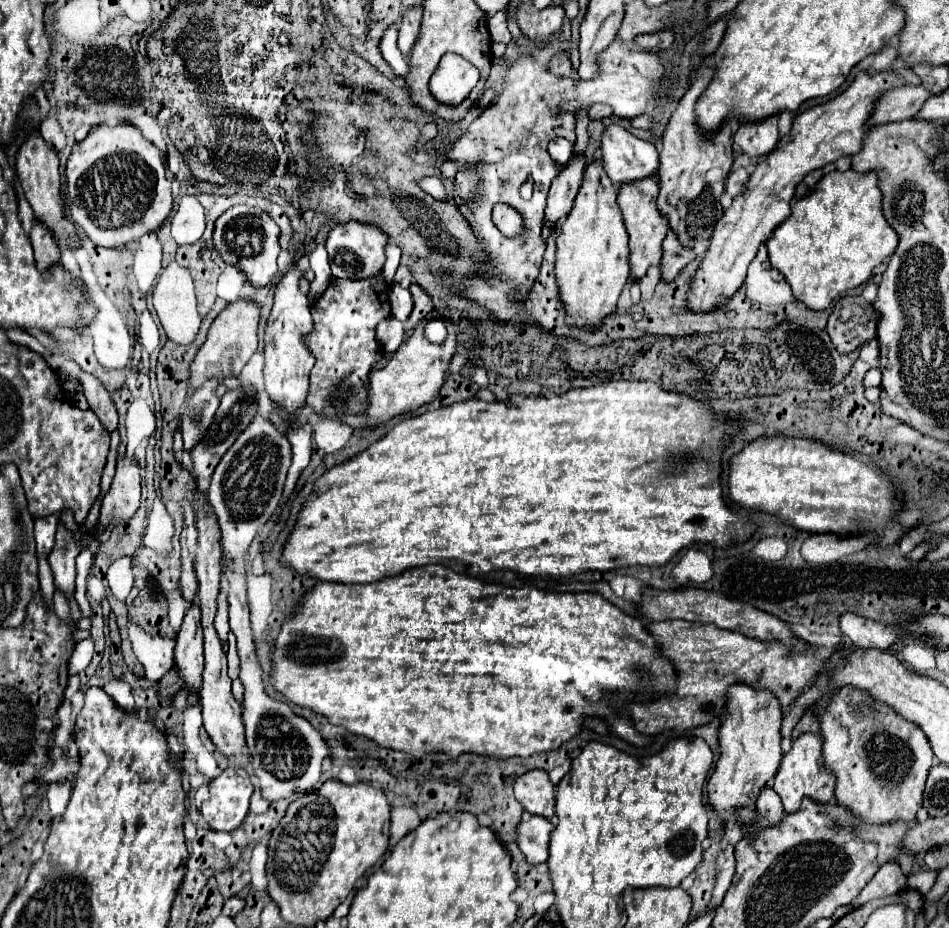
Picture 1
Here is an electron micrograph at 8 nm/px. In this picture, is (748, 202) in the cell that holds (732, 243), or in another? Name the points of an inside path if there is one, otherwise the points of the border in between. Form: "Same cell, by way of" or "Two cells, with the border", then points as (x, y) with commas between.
Same cell, by way of (736, 236)

